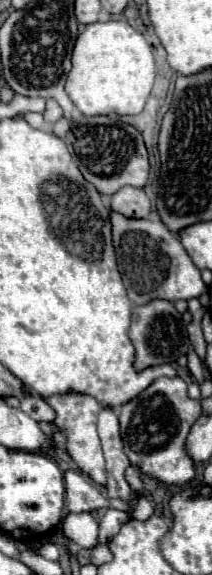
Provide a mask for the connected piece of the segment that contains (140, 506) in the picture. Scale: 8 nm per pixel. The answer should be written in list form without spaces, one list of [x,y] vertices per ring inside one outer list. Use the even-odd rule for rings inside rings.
[[[141,497],[139,503],[137,503],[137,507],[135,507],[135,511],[131,513],[131,517],[133,517],[133,519],[139,519],[139,521],[145,521],[145,519],[149,519],[153,513],[153,505],[151,505],[145,497]]]

